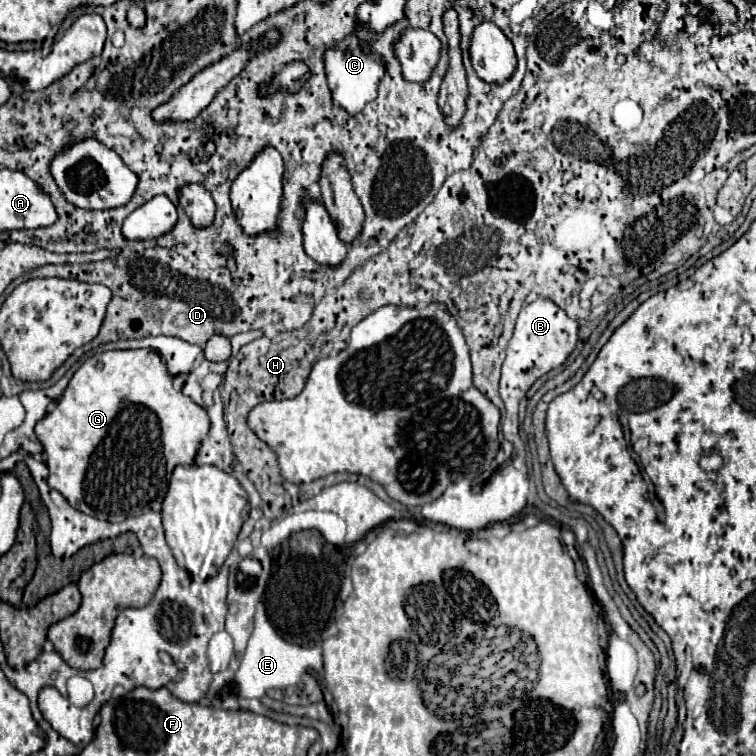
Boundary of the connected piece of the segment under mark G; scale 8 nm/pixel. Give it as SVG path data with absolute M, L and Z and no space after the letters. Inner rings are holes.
M152 349L106 351L86 359L70 379L56 409L36 423L36 435L50 469L48 485L60 491L74 509L110 523L140 515L142 509L160 511L174 467L194 461L210 429L208 413L184 397L172 379L164 359Z

